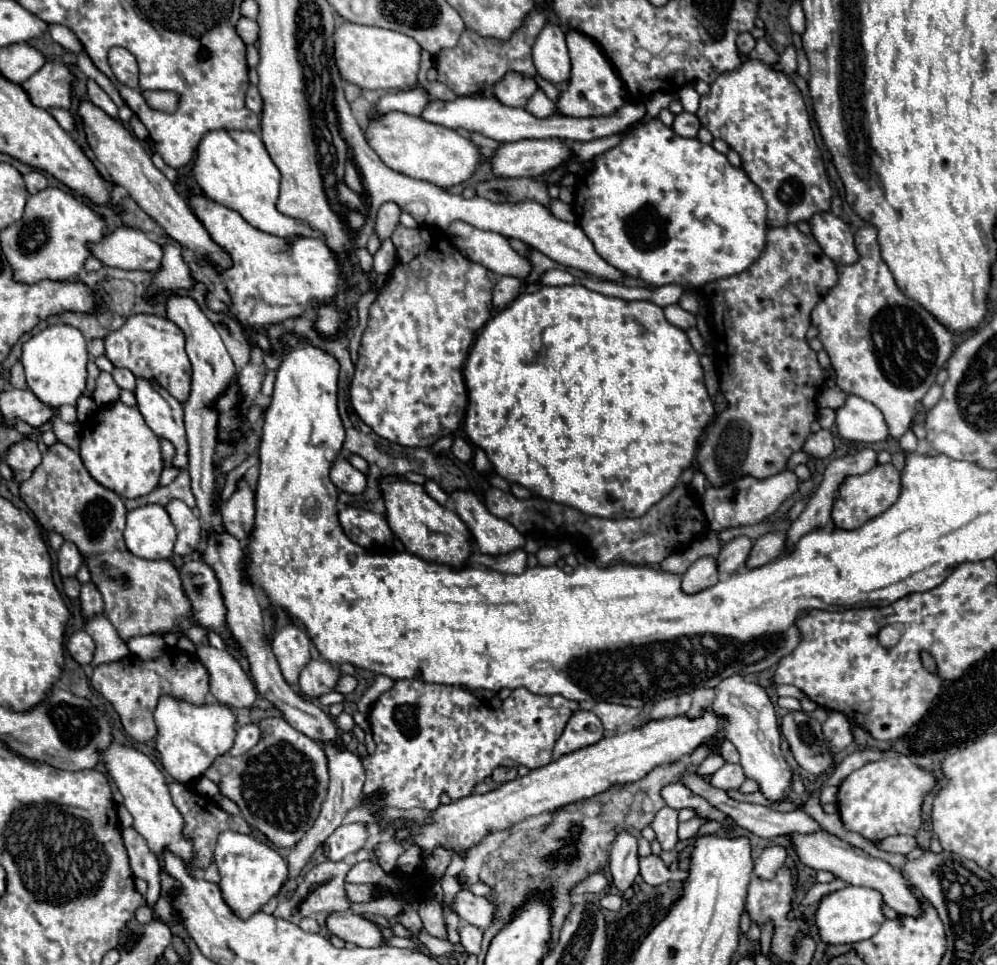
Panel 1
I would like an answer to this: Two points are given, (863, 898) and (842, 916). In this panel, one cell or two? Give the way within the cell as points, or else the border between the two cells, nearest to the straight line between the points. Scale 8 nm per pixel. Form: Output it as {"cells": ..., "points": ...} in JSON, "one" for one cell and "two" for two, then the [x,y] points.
{"cells":"one","points":[[855,910]]}

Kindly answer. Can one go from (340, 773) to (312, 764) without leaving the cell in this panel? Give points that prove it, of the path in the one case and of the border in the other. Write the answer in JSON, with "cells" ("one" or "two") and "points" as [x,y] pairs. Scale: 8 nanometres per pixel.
{"cells":"two","points":[[312,822],[319,816],[321,807],[327,798],[330,783],[327,756],[324,756],[322,743]]}

